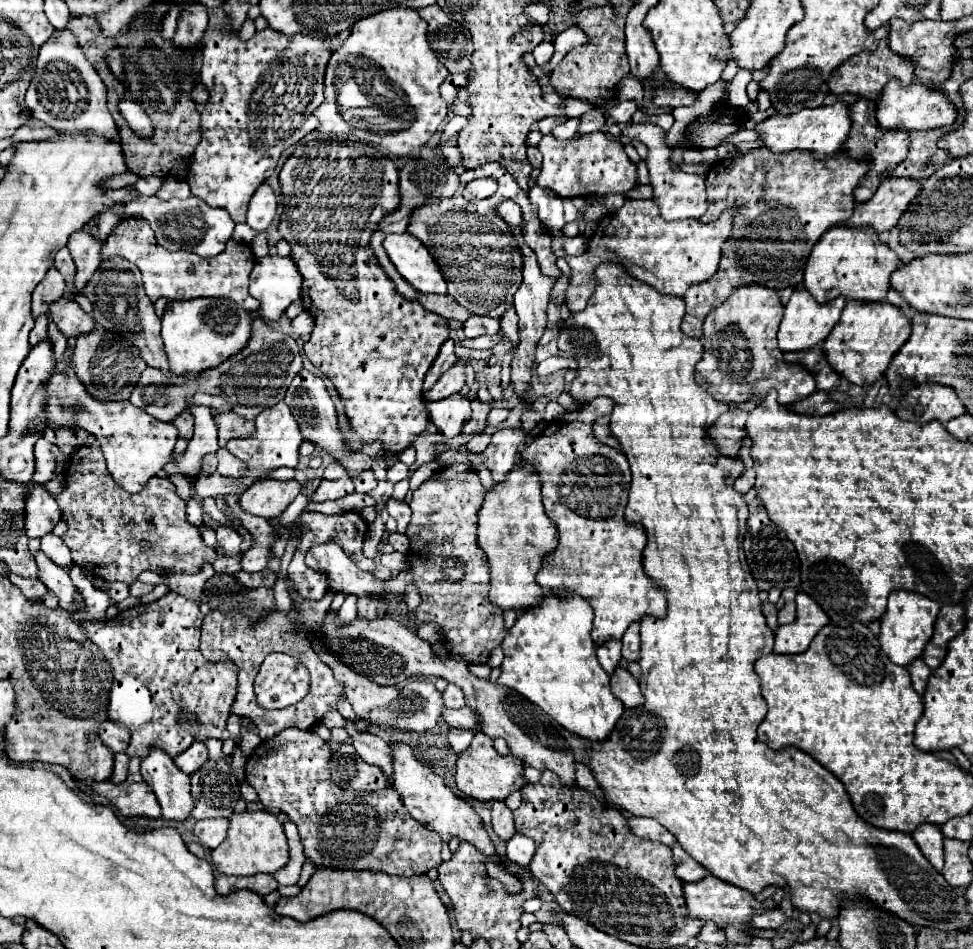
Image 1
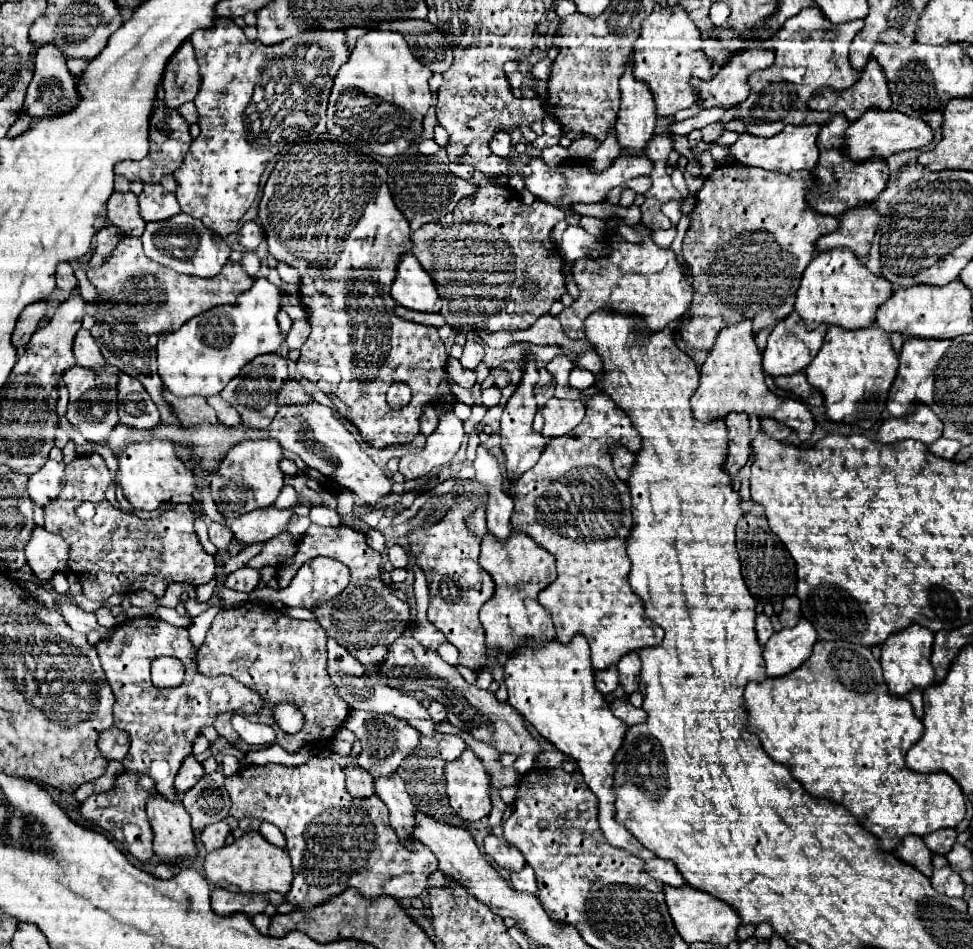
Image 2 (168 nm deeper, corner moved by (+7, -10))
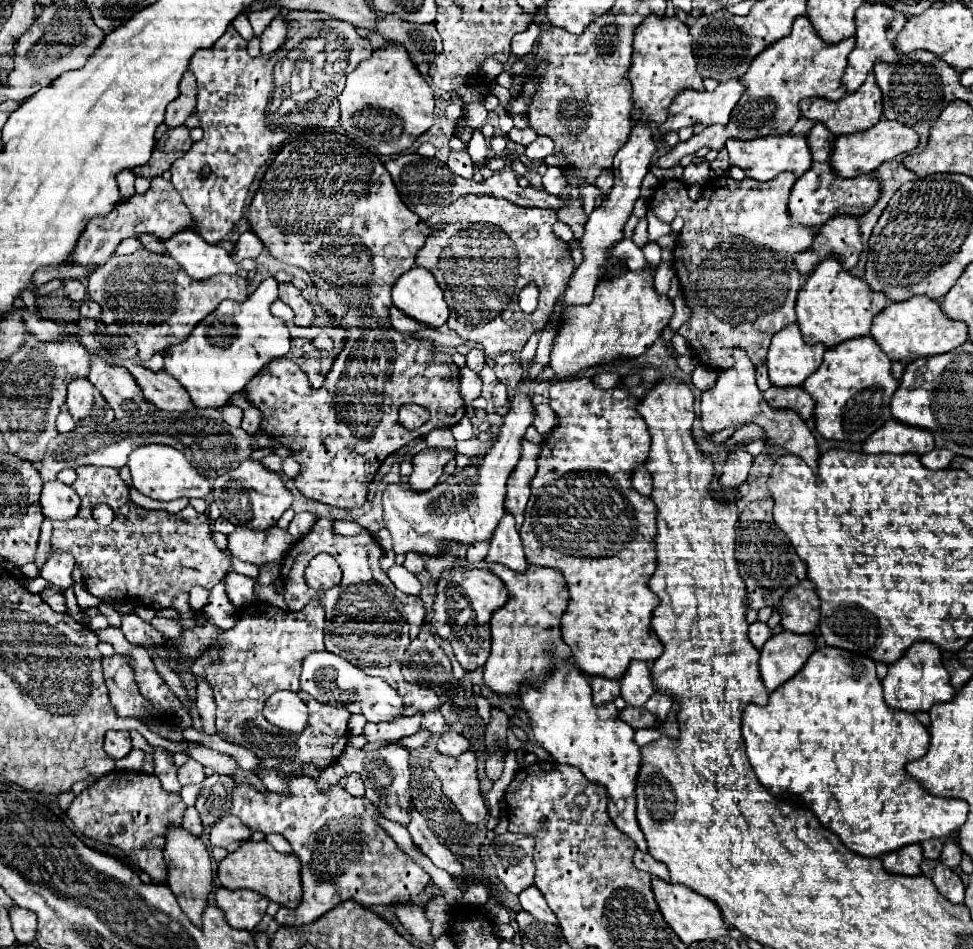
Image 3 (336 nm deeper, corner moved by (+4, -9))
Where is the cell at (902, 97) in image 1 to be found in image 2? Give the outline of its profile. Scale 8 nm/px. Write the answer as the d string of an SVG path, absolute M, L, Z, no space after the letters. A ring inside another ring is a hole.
M875 108L865 112L861 120L849 124L843 138L843 150L851 160L871 160L871 158L889 158L895 152L917 150L931 144L933 134L931 128L921 118L911 118L901 112L877 112Z

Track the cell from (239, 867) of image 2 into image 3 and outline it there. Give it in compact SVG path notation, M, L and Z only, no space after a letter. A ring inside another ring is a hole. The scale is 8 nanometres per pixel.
M244 841L236 851L228 853L220 863L216 877L222 887L226 889L252 889L270 901L286 905L294 909L302 899L302 885L300 885L300 861L296 855L278 853L266 841Z

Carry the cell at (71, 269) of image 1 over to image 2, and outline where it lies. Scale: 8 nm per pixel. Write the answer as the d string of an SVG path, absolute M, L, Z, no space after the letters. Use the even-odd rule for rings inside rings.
M63 262L57 266L57 288L67 292L73 292L77 288L77 278L75 278L71 262Z

